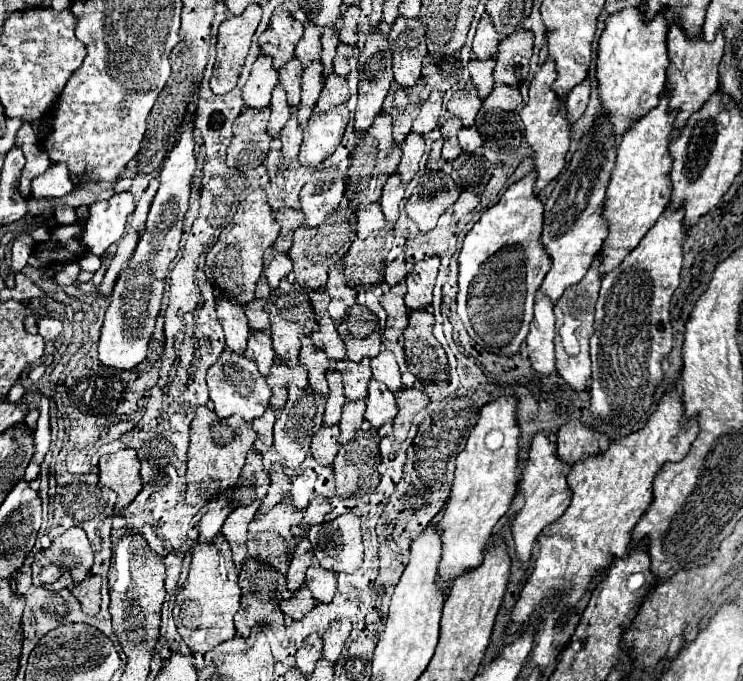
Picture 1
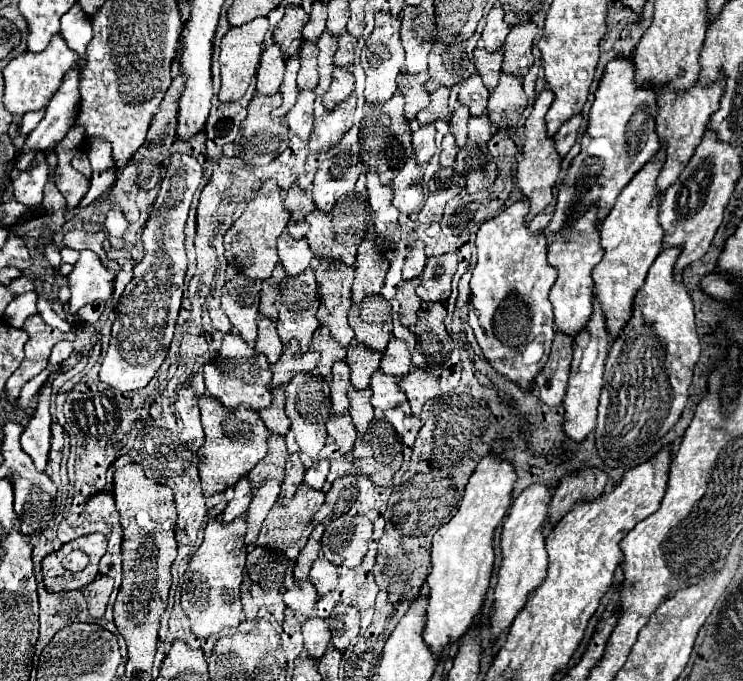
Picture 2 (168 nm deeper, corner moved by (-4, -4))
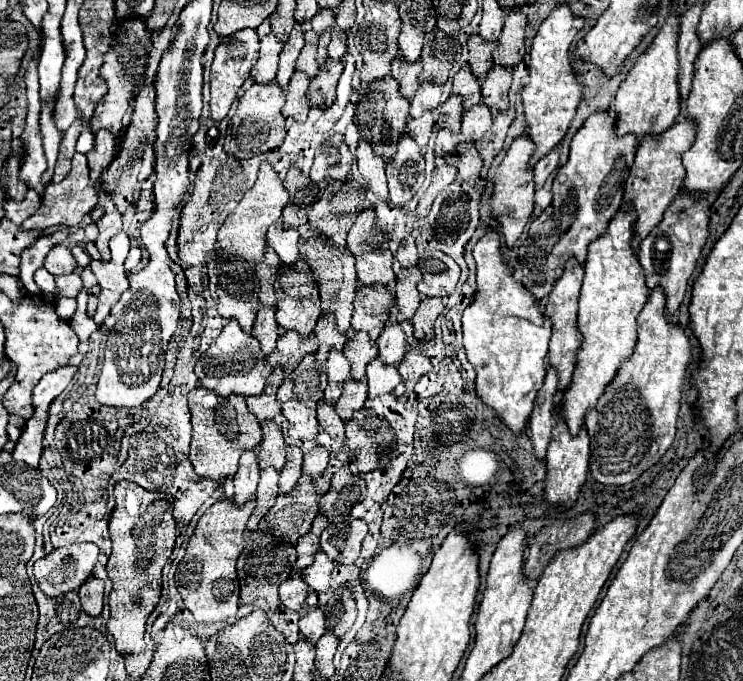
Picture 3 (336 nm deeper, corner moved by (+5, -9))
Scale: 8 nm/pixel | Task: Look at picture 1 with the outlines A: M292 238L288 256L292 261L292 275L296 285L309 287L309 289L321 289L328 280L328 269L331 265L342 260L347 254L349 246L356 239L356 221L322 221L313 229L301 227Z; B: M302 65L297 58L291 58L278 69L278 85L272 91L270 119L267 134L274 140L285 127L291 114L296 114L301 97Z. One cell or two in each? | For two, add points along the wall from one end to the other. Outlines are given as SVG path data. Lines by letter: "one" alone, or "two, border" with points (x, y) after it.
A: one
B: two, border (278, 83), (284, 90), (289, 110), (292, 113)

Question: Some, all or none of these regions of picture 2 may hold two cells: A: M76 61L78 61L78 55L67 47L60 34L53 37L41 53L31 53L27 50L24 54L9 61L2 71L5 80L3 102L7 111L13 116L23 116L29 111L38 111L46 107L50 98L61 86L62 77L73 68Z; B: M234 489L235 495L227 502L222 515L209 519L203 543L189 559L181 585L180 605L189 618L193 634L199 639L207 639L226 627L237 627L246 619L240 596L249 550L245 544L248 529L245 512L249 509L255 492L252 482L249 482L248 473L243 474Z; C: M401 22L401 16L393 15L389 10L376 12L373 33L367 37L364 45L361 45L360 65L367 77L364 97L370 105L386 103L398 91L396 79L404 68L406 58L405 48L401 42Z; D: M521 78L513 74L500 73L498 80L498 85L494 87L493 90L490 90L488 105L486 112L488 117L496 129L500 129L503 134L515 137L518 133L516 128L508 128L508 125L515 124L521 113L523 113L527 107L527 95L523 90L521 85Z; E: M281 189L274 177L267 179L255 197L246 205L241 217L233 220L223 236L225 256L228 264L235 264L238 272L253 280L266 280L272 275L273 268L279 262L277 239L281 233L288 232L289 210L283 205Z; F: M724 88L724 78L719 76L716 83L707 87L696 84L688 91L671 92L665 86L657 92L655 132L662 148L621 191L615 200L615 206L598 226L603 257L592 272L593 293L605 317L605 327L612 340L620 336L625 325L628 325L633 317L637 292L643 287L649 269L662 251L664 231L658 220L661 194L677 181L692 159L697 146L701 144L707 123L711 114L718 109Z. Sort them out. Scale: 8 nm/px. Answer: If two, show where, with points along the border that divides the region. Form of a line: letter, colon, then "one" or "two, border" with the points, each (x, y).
A: one
B: two, border (244, 514), (240, 514), (230, 521), (224, 521), (221, 515)
C: one
D: one
E: one
F: two, border (663, 148), (663, 161), (656, 177), (656, 188), (661, 193)

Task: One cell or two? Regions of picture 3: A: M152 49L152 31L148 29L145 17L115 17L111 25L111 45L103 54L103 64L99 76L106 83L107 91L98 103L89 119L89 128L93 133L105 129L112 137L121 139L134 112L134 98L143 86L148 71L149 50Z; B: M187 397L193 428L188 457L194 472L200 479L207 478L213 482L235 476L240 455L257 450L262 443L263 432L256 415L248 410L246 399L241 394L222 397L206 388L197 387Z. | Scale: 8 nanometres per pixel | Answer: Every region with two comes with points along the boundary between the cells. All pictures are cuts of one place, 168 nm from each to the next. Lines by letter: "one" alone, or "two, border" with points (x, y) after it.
A: one
B: one

